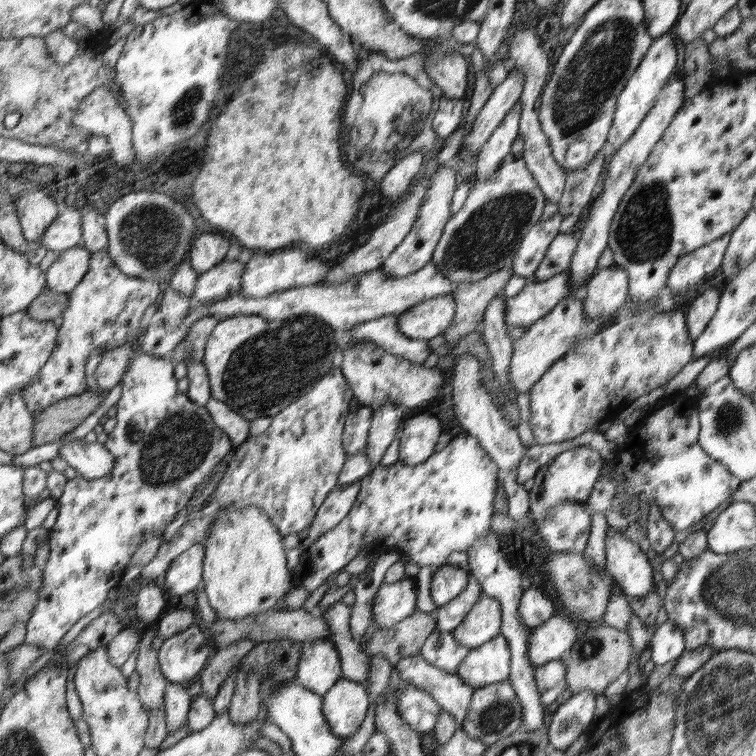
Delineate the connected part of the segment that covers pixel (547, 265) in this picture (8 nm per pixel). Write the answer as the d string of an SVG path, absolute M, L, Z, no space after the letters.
M572 230L558 235L551 243L543 262L530 281L544 282L552 278L552 276L556 276L556 274L568 270L577 244L578 236L576 236L575 232Z

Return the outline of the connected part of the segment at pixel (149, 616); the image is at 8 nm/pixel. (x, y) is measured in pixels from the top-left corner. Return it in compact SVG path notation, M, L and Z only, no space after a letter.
M150 582L138 592L136 612L141 625L149 625L164 617L164 610L168 608L167 593L155 582Z

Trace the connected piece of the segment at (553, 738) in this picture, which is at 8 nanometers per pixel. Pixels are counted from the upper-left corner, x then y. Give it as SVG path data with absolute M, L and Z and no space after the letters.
M577 692L562 703L549 726L551 749L566 750L588 728L594 716L594 692Z

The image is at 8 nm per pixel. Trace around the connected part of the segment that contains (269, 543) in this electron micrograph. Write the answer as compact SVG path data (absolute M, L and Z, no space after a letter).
M258 507L244 509L222 509L214 525L210 527L210 537L202 541L205 549L203 560L204 592L210 606L216 611L217 618L240 620L250 618L264 610L270 610L286 590L290 590L290 572L286 568L286 552L282 550L282 535L276 526L272 525L270 516L264 515L264 510Z

